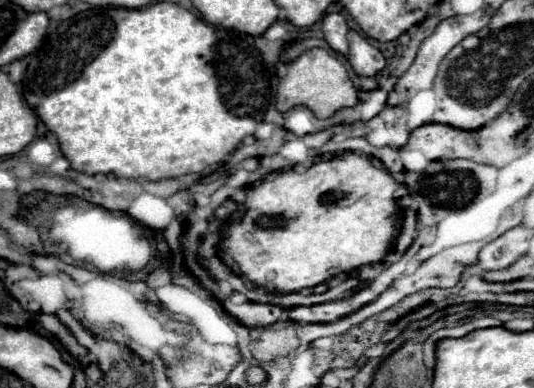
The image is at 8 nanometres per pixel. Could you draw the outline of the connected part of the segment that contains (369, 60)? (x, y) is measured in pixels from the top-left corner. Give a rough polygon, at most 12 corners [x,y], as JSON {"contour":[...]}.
{"contour":[[349,31],[349,63],[373,77],[385,59],[357,31]]}

